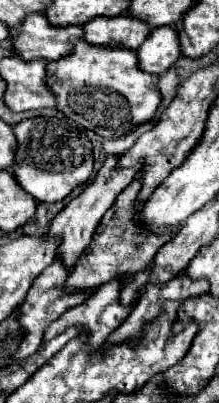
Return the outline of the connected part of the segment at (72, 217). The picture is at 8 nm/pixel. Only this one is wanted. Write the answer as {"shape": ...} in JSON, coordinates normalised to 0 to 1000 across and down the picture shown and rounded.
{"shape":[[[489,387],[461,422],[443,427],[434,447],[406,452],[233,551],[233,566],[224,566],[224,581],[215,586],[260,586],[279,591],[279,610],[260,615],[260,635],[288,640],[297,660],[306,665],[333,665],[352,640],[370,635],[379,615],[397,615],[397,605],[416,600],[443,561],[452,561],[452,546],[470,541],[470,531],[507,516],[507,506],[525,501],[534,481],[562,476],[562,467],[616,442],[616,432],[635,427],[644,407],[626,402],[616,417],[534,417],[543,407],[543,387]]]}

